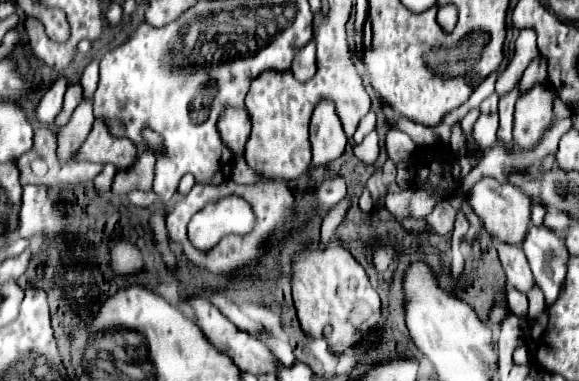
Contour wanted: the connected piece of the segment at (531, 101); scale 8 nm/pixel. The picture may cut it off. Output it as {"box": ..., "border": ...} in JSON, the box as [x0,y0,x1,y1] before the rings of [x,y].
{"box":[514,82,556,148],"border":[[[548,82],[532,86],[516,102],[514,112],[514,142],[522,148],[532,148],[544,130],[552,124],[556,92]]]}

